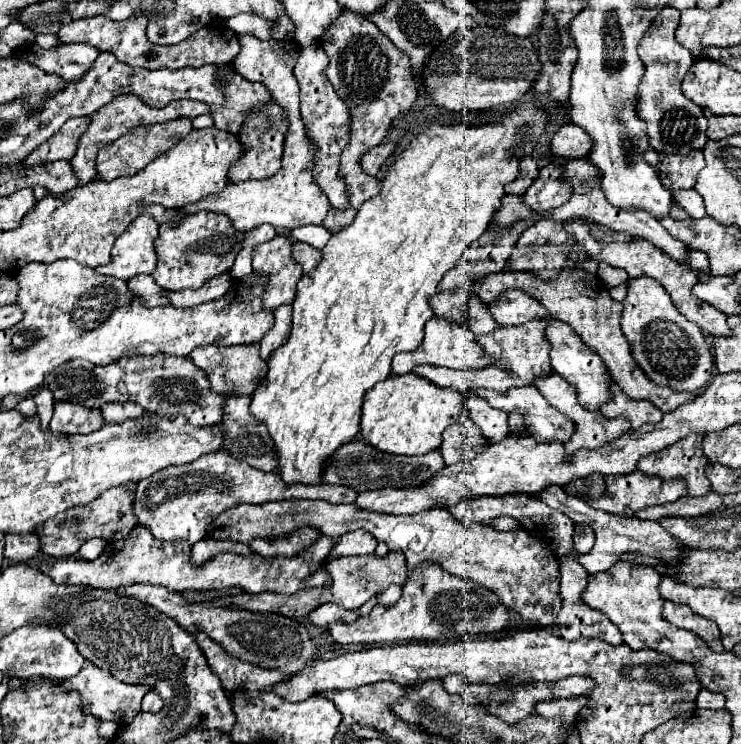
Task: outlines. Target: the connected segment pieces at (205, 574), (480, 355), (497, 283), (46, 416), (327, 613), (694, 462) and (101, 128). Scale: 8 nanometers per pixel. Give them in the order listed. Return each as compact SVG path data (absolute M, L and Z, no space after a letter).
M136 525L122 541L108 543L102 555L94 561L84 559L58 559L58 561L44 561L38 569L44 575L50 575L56 585L86 585L94 589L116 589L130 583L142 585L162 585L170 591L220 591L240 587L244 593L296 593L304 589L304 579L322 567L338 543L334 537L320 535L308 549L296 553L294 557L260 557L258 553L250 553L246 557L234 553L220 553L202 565L194 565L190 559L192 543L188 541L160 541L154 539L148 527Z
M432 317L424 327L424 339L422 339L422 345L418 347L418 351L396 355L392 359L392 371L396 375L406 375L412 371L414 365L422 365L422 363L440 365L440 367L454 367L454 369L484 369L488 365L494 365L494 357L490 357L482 351L482 347L474 341L474 335L470 329L466 329L466 325L460 327L460 325L454 325L446 319Z
M566 261L564 267L560 269L560 275L552 281L540 279L528 271L516 271L512 267L504 267L498 273L490 273L488 277L484 277L478 287L476 287L476 295L484 301L490 303L494 301L494 297L498 297L498 293L502 293L502 289L522 289L526 293L530 293L532 297L538 297L538 301L542 301L542 305L550 311L550 315L554 319L560 319L564 323L568 323L580 337L582 341L594 349L594 353L598 353L610 373L610 377L622 387L622 391L626 391L630 397L634 399L648 399L650 403L654 403L658 409L666 411L674 411L678 405L684 405L686 401L690 401L694 395L692 393L684 393L684 391L674 391L668 385L656 385L654 381L650 381L646 377L646 373L642 373L642 369L638 367L638 363L632 357L630 345L620 329L620 315L622 315L622 303L614 301L608 295L608 289L602 285L602 281L598 281L598 275L588 273L584 269L580 269L574 261Z
M42 385L42 387L38 387L38 389L32 389L28 395L32 395L34 401L36 401L36 411L38 411L38 415L42 417L41 428L49 428L50 417L52 417L52 411L54 411L52 393L46 389L46 385Z
M320 605L320 609L314 609L308 619L314 623L314 625L320 625L320 627L328 627L328 623L334 623L334 621L346 621L346 623L352 623L360 617L357 610L350 611L346 609L340 609L338 605Z
M692 433L658 453L642 457L638 461L638 469L642 473L664 477L664 481L684 477L688 483L688 497L702 497L710 491L710 481L704 473L706 463L708 459L702 453L702 435Z
M116 97L110 105L104 105L102 109L98 109L96 113L92 113L92 125L90 129L82 135L82 141L78 143L78 151L72 157L72 169L74 175L78 177L78 185L86 185L90 181L94 181L98 177L96 171L96 155L98 151L116 141L118 137L122 137L124 133L128 133L132 127L138 125L152 125L152 123L164 123L164 121L172 121L172 119L180 119L180 117L198 117L208 113L206 105L198 105L198 101L172 101L170 105L166 105L166 109L150 109L148 105L142 105L142 101L138 101L138 97Z

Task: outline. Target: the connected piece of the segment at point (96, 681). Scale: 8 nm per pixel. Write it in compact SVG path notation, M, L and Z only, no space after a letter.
M92 663L86 665L70 681L62 681L62 685L70 685L74 691L78 691L82 695L82 705L84 705L86 713L90 713L94 717L100 717L102 721L116 721L122 727L130 725L132 719L140 713L140 701L152 689L148 685L126 685L126 683L114 679L108 671L104 671L104 669L100 669Z

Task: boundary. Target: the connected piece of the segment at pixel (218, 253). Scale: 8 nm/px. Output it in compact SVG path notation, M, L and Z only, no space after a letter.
M194 213L178 223L158 225L158 239L154 243L158 265L152 277L162 289L200 289L208 279L230 271L236 255L242 251L242 237L244 233L238 233L230 221L218 213Z

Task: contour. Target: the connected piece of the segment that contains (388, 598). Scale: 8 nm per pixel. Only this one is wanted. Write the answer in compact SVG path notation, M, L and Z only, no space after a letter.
M390 585L390 589L384 589L380 595L378 595L378 603L380 605L394 605L402 595L402 587L400 585Z

